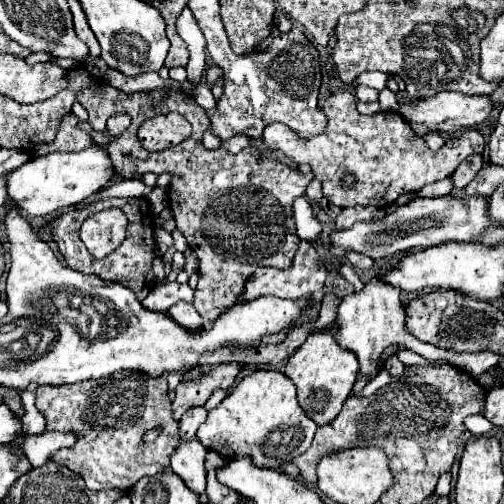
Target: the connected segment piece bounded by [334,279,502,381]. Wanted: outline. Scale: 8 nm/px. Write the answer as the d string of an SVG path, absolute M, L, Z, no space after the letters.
M372 279L364 291L360 293L352 293L346 295L338 307L338 319L334 325L340 327L340 331L336 333L338 343L344 349L350 349L356 353L358 361L360 361L360 375L366 377L368 381L372 381L378 371L380 371L380 357L382 353L392 347L392 345L404 345L410 351L416 352L429 361L445 360L450 361L452 365L468 371L472 377L478 377L480 373L488 371L490 367L496 367L500 363L502 357L496 357L488 351L480 351L480 353L470 353L470 355L456 355L456 353L448 353L448 350L441 349L434 345L424 343L412 337L412 333L408 333L406 325L406 313L404 313L404 305L400 299L400 289L384 285L382 281Z

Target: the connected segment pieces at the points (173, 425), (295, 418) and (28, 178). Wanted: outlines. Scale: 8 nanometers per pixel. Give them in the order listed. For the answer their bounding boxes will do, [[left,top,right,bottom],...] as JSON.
[[36,373,180,491],[196,369,316,469],[6,147,114,217]]

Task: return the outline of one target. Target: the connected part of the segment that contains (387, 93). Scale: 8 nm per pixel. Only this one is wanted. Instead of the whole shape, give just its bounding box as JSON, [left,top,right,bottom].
[378,89,400,111]

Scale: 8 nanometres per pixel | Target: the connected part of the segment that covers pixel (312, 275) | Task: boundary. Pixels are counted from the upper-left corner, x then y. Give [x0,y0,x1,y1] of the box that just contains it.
[240,241,328,301]

